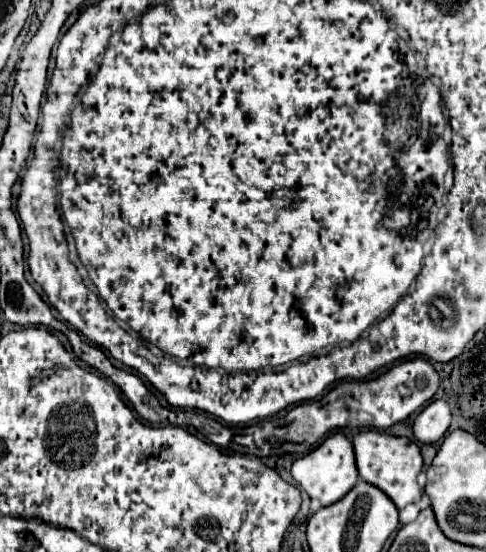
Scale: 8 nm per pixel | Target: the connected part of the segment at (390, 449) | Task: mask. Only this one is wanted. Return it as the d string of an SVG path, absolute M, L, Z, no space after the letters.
M360 431L354 437L354 453L356 453L356 465L358 465L360 477L366 483L372 483L378 489L382 489L398 509L420 501L422 489L416 477L424 467L424 459L418 443L406 437L394 437L380 431Z

